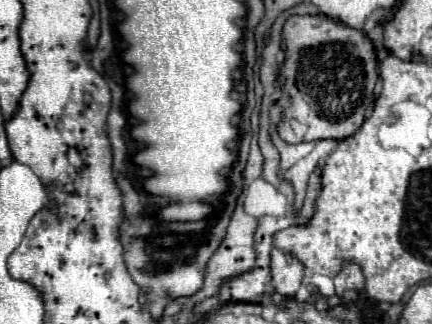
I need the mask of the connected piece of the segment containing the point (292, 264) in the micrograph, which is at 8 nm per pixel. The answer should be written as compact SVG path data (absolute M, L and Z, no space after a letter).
M273 249L271 251L271 287L279 295L293 299L301 285L301 279L303 279L303 265L293 255L285 255Z

